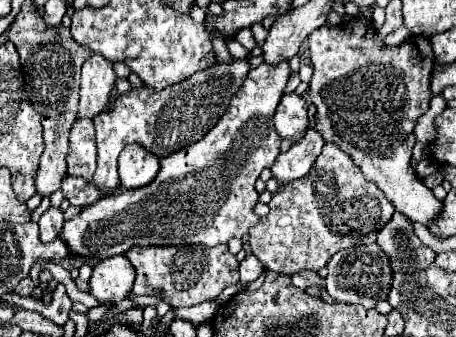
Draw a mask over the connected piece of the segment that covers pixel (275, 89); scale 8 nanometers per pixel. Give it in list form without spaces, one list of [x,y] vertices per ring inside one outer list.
[[[282,60],[280,64],[268,64],[268,62],[262,62],[258,68],[254,68],[248,78],[244,80],[242,88],[236,92],[236,96],[232,98],[228,110],[224,112],[224,116],[220,118],[220,124],[216,124],[216,128],[212,128],[212,132],[208,132],[208,136],[204,136],[204,140],[198,140],[196,144],[192,144],[192,148],[184,148],[184,152],[176,152],[172,156],[166,156],[164,160],[160,160],[160,172],[156,176],[156,180],[152,180],[152,184],[144,186],[144,188],[138,188],[136,192],[116,192],[112,196],[106,196],[104,200],[98,200],[90,206],[86,206],[78,216],[74,216],[72,220],[66,220],[64,222],[64,228],[62,228],[62,234],[60,238],[66,240],[66,244],[70,244],[72,252],[76,252],[78,256],[100,256],[100,260],[108,258],[108,256],[118,256],[118,254],[126,254],[126,250],[130,246],[178,246],[178,244],[202,244],[202,246],[218,246],[218,244],[226,244],[230,238],[244,238],[248,234],[248,230],[260,220],[258,214],[254,214],[254,204],[258,202],[258,192],[254,188],[254,182],[256,178],[260,176],[260,172],[264,168],[270,168],[276,160],[276,156],[280,154],[280,136],[278,132],[274,130],[274,112],[276,112],[276,106],[284,94],[284,88],[286,88],[286,82],[290,78],[290,64],[288,60]]]

